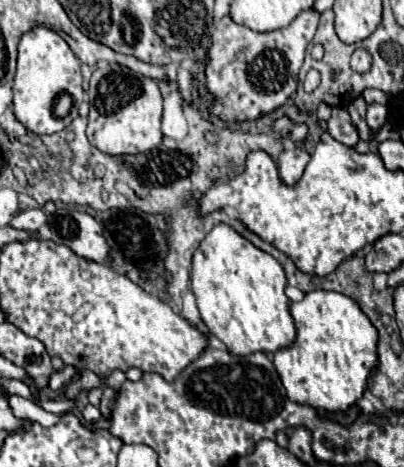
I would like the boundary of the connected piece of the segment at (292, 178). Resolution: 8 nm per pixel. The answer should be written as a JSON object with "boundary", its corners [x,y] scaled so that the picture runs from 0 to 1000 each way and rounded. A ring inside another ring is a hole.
{"boundary":[[[730,313],[730,317],[700,321],[700,330],[691,334],[691,381],[700,385],[700,394],[730,398],[750,377],[760,347],[765,347],[765,330],[755,317]]]}

